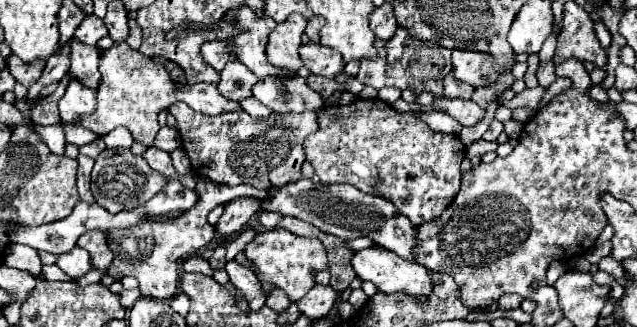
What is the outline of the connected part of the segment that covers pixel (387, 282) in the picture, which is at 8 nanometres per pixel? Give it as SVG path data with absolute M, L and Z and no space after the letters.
M367 248L367 250L359 250L353 260L353 270L357 272L357 276L361 280L369 280L373 282L381 292L385 294L393 294L393 292L403 292L409 296L429 296L433 292L433 280L429 270L425 270L425 266L417 266L415 262L409 262L385 248Z

